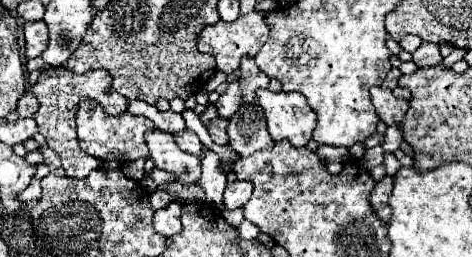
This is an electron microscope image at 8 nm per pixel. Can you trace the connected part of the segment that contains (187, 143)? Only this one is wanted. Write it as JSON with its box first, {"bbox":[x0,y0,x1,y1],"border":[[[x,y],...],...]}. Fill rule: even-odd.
{"bbox":[176,130,204,156],"border":[[[182,130],[176,134],[176,144],[180,148],[184,148],[184,152],[192,152],[196,156],[202,156],[204,154],[204,146],[202,142],[196,138],[196,134],[192,130]]]}

